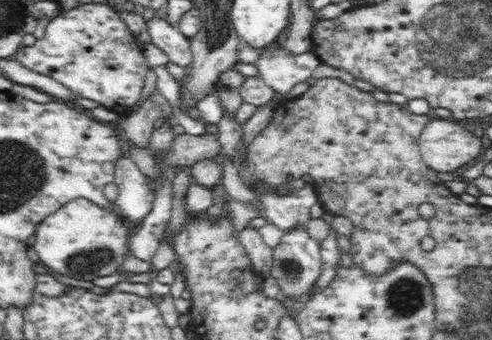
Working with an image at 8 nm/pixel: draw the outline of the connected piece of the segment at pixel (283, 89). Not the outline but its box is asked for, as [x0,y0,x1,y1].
[254,47,322,102]

